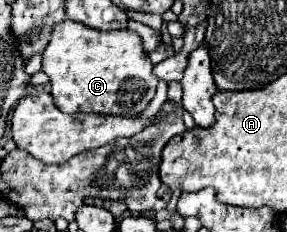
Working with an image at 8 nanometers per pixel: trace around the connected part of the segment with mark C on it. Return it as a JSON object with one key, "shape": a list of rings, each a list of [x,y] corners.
{"shape":[[[65,21],[55,25],[51,41],[43,53],[41,69],[49,75],[51,83],[51,95],[55,97],[55,105],[63,109],[63,113],[101,113],[101,115],[139,115],[145,111],[149,101],[155,95],[157,87],[157,77],[153,75],[153,65],[147,57],[147,53],[141,47],[141,37],[129,29],[123,31],[95,31],[87,29],[85,25]]]}

